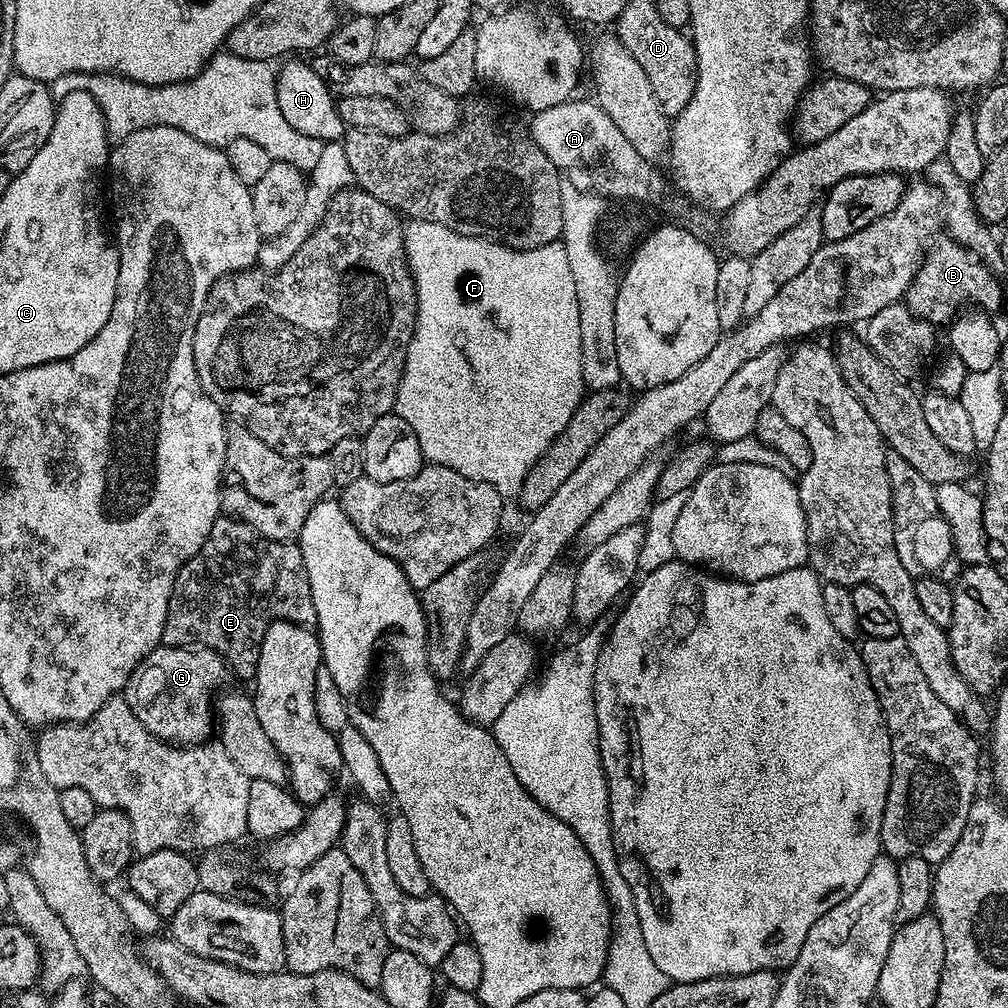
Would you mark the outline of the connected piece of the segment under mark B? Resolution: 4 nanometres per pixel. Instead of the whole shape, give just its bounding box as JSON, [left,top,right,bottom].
[906,238,1000,326]

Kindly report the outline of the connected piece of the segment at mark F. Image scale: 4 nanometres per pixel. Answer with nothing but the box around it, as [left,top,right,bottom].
[395,220,586,498]

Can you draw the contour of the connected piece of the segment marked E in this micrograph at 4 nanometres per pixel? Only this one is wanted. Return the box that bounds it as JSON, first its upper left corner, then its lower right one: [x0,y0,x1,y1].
[162,514,316,681]

